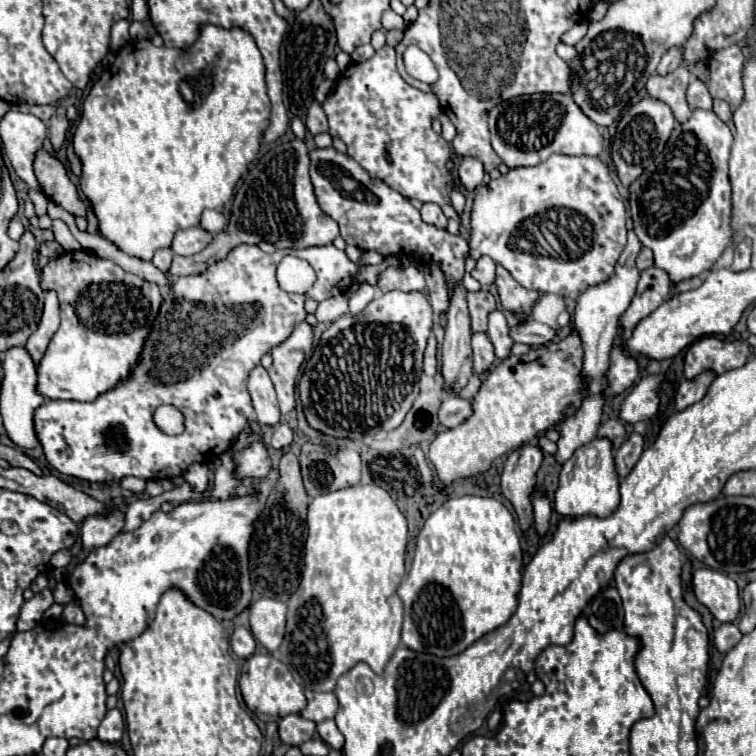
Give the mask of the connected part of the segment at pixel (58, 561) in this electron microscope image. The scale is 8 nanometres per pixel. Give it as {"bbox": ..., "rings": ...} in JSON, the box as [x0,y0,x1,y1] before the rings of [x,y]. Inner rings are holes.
{"bbox":[50,549,72,569],"rings":[[[62,549],[62,551],[58,551],[58,553],[52,555],[50,565],[56,567],[56,569],[62,569],[62,567],[68,567],[68,565],[70,565],[70,559],[72,559],[72,557],[70,557],[70,551]]]}

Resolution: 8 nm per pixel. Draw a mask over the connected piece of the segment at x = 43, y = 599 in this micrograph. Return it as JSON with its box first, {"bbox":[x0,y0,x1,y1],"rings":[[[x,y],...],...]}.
{"bbox":[18,589,54,631],"rings":[[[44,589],[42,593],[36,593],[30,601],[24,603],[22,611],[20,611],[20,619],[18,619],[18,631],[28,631],[32,629],[44,615],[44,611],[54,603],[52,591]]]}

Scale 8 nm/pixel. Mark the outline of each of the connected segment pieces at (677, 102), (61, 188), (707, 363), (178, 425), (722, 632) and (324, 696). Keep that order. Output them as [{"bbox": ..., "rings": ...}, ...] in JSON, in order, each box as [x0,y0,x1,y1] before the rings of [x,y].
[{"bbox":[646,65,692,123],"rings":[[[680,65],[676,71],[666,73],[666,75],[654,75],[648,79],[646,89],[650,97],[660,99],[670,105],[674,111],[674,117],[684,123],[692,115],[688,101],[686,101],[686,87],[690,81],[690,71],[686,65]]]},{"bbox":[34,149,86,215],"rings":[[[44,149],[36,153],[34,173],[44,195],[62,205],[72,215],[86,215],[86,205],[80,201],[74,183],[66,177],[64,165]]]},{"bbox":[684,337,750,377],"rings":[[[702,337],[690,345],[684,357],[684,377],[698,377],[712,369],[720,375],[736,367],[744,367],[750,357],[746,341],[722,341],[716,337]]]},{"bbox":[154,405,184,435],"rings":[[[160,405],[160,409],[154,413],[154,421],[158,429],[164,429],[168,435],[184,433],[184,415],[174,405]]]},{"bbox":[714,623,742,653],"rings":[[[722,623],[714,631],[714,645],[720,653],[726,653],[742,639],[742,636],[740,629],[734,623]]]},{"bbox":[300,689,338,723],"rings":[[[308,689],[306,691],[306,699],[308,699],[308,705],[300,713],[304,719],[320,723],[320,721],[332,719],[336,715],[338,701],[336,701],[334,693],[314,693],[312,689]]]}]

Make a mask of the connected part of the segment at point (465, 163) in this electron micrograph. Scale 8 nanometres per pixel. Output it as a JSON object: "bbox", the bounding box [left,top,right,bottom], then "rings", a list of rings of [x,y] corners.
{"bbox":[458,157,484,191],"rings":[[[462,157],[458,165],[458,181],[468,191],[474,191],[484,179],[484,165],[476,157]]]}

